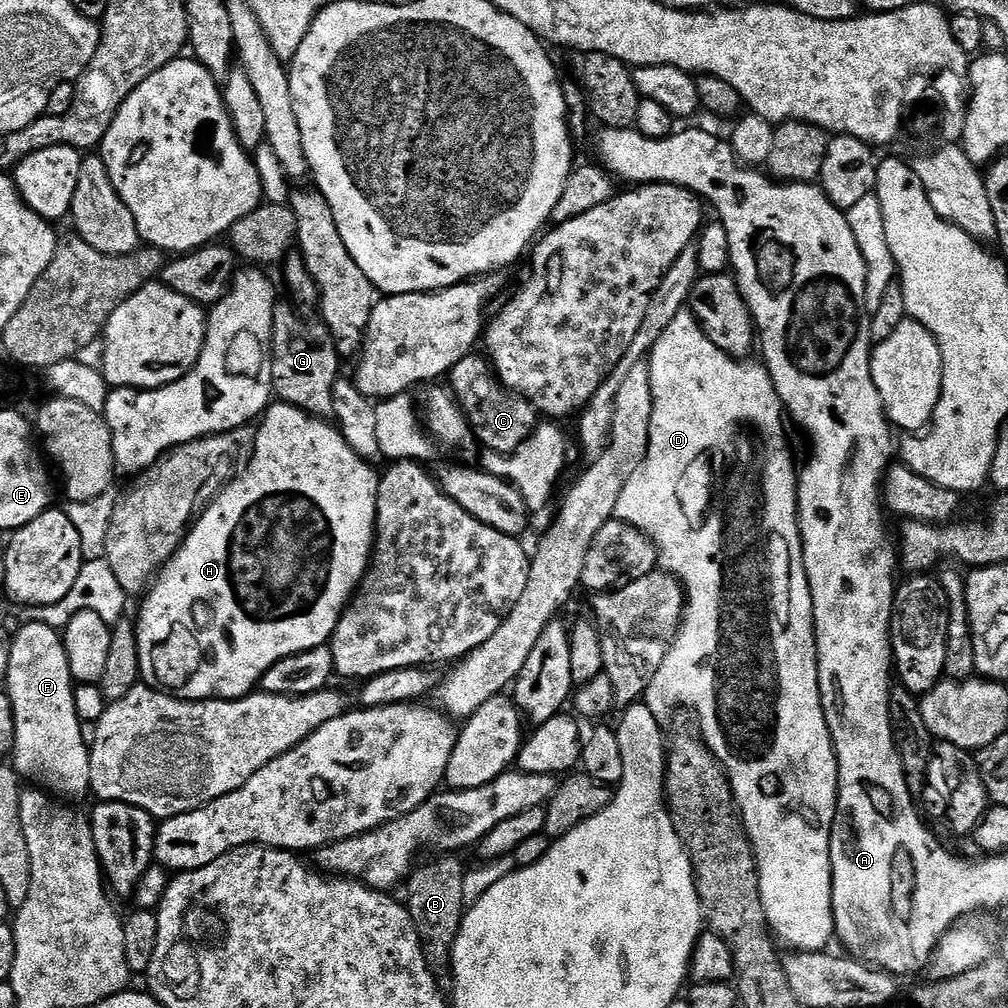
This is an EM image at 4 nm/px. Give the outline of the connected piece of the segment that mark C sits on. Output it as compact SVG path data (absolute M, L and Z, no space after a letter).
M473 354L462 358L452 368L446 377L447 387L450 389L455 401L459 404L473 437L480 439L480 444L484 448L489 448L497 457L506 457L513 452L517 452L524 443L527 442L528 436L536 429L538 423L538 413L527 400L509 392L496 379L489 361L483 355Z

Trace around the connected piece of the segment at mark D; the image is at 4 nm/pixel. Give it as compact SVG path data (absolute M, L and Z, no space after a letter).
M687 310L677 314L674 320L670 322L670 326L666 326L666 330L662 330L662 334L658 338L656 345L653 346L650 355L647 357L646 363L648 366L650 390L652 391L652 413L650 414L648 449L642 458L642 462L638 468L634 470L634 474L630 474L626 486L622 486L622 494L618 494L615 519L637 528L639 532L644 533L644 535L651 540L653 547L656 548L659 567L680 581L683 585L683 595L686 597L686 603L683 605L683 619L679 632L675 636L675 639L667 645L661 668L654 674L652 681L648 686L646 700L647 703L656 710L661 710L660 708L676 708L681 704L684 708L692 708L693 714L696 715L696 720L700 723L700 732L698 731L699 739L702 741L704 747L711 752L712 757L719 762L721 768L724 769L724 775L728 777L728 785L732 788L732 794L736 801L736 806L744 826L744 831L748 833L748 840L752 844L752 853L756 855L756 873L760 879L760 897L762 898L764 912L768 915L768 926L773 937L775 937L781 945L783 945L782 943L789 944L789 949L792 950L803 950L806 952L824 950L829 947L828 943L833 943L834 940L834 925L832 923L832 863L830 862L830 834L832 833L832 823L834 822L834 814L836 813L838 762L836 761L836 751L834 750L832 739L830 738L830 730L826 726L826 718L824 717L824 711L820 705L818 666L816 665L816 634L812 630L812 595L810 594L808 581L804 579L802 560L798 555L798 549L800 546L800 526L796 522L796 478L798 472L794 467L794 464L792 468L792 448L788 445L787 438L784 437L784 424L780 421L780 416L782 417L782 408L776 398L776 386L768 376L768 369L764 367L763 363L756 362L756 364L748 364L749 361L747 359L733 360L732 357L727 356L724 352L718 350L718 346L714 346L714 342L710 342L706 338L706 334L702 329L700 329L698 321L694 319L692 313Z

